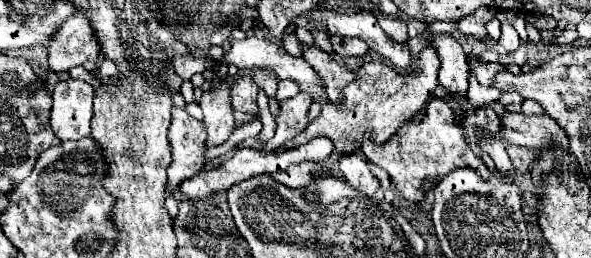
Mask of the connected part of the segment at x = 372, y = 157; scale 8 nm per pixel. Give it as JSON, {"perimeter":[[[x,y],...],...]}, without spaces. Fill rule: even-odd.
{"perimeter":[[[433,98],[427,106],[425,116],[419,122],[407,120],[401,126],[401,130],[383,146],[373,146],[371,142],[363,142],[363,154],[367,156],[369,162],[387,170],[401,196],[415,204],[425,202],[425,192],[423,192],[425,180],[437,184],[443,176],[447,176],[455,168],[473,168],[475,172],[479,172],[483,180],[491,176],[481,158],[477,158],[477,154],[467,146],[467,142],[463,142],[463,128],[459,126],[449,100],[443,98]]]}

